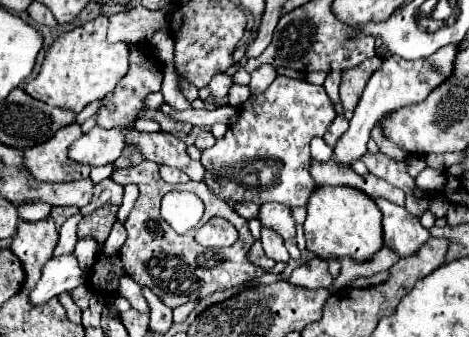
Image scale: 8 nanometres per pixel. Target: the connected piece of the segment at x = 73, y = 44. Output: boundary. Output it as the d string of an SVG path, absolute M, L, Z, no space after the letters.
M98 16L62 36L58 36L46 50L40 74L30 80L24 92L56 108L66 108L74 114L82 112L90 102L104 98L114 90L120 78L128 72L128 44L110 44L106 40L108 18Z

